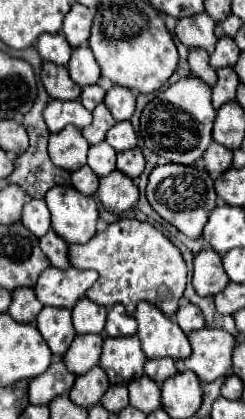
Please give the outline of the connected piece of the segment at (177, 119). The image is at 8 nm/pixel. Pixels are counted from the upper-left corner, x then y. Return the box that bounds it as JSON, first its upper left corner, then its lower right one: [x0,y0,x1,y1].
[141,78,215,164]

